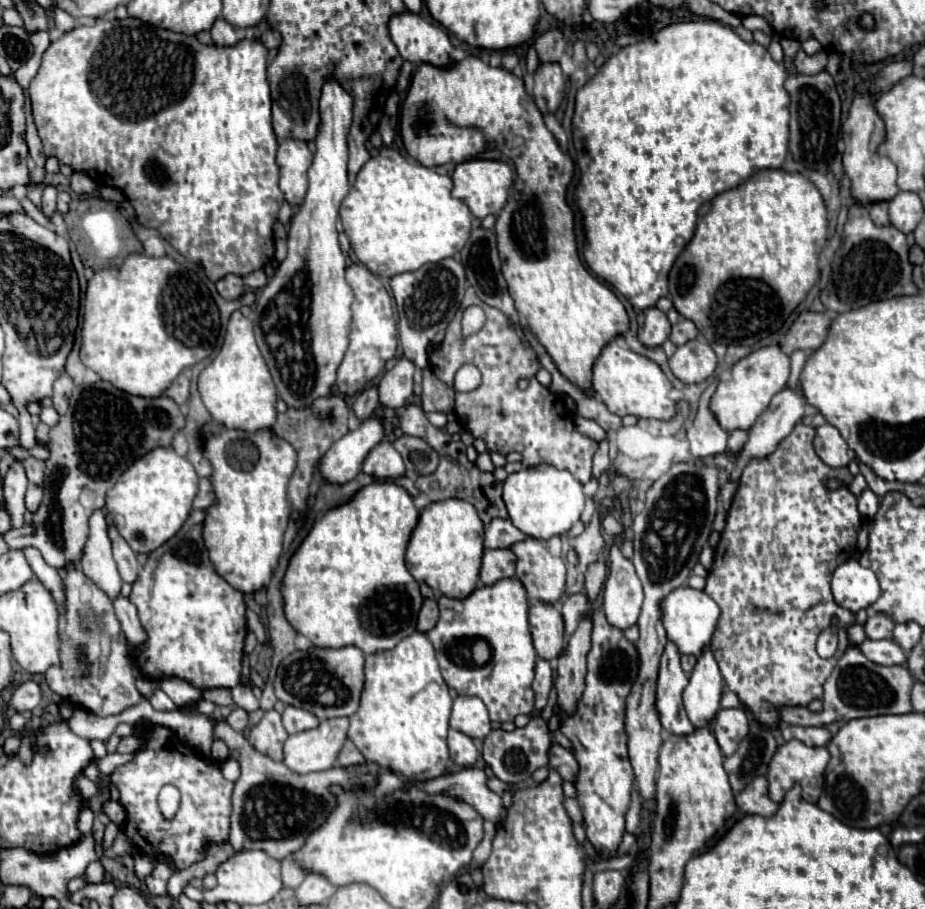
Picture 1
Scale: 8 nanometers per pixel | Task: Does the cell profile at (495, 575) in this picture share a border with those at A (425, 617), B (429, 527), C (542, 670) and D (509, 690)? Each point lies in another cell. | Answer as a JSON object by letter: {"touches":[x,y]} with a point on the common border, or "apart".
{"A":"apart","B":{"touches":[480,567]},"C":"apart","D":{"touches":[498,580]}}

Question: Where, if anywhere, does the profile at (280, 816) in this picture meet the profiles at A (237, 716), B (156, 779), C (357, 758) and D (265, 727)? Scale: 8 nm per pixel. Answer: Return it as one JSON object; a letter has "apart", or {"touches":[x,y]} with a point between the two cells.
{"A":{"touches":[232,726]},"B":{"touches":[231,811]},"C":{"touches":[348,767]},"D":{"touches":[260,751]}}

